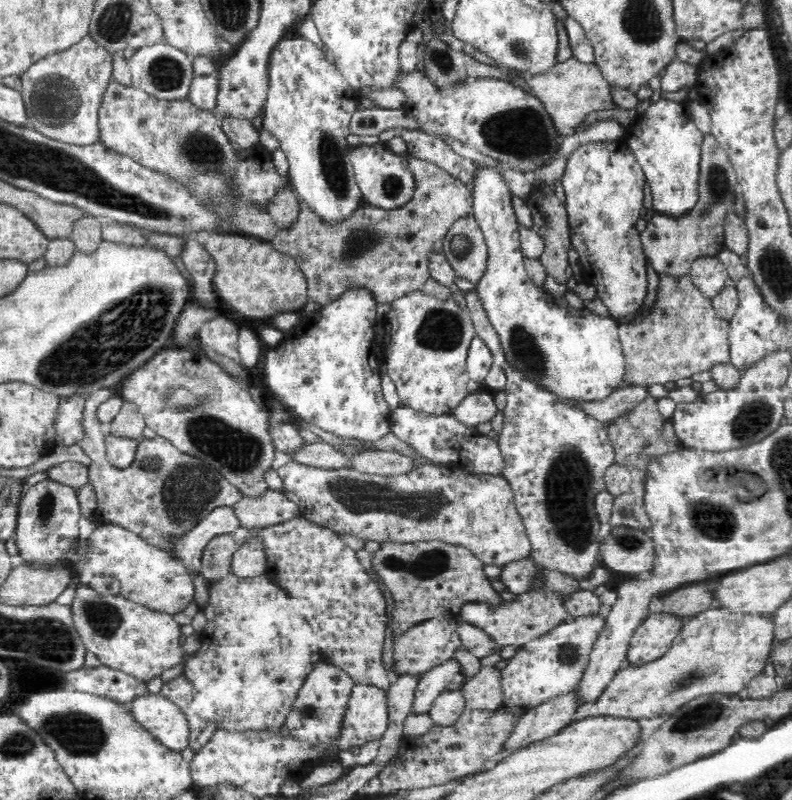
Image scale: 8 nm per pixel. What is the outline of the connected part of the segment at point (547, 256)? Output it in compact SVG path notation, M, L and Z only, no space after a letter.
M537 178L531 181L531 191L526 205L532 210L533 230L544 239L544 252L540 256L539 261L544 265L548 275L553 276L562 286L568 282L566 268L569 265L568 251L571 249L570 231L568 215L562 202L556 197L551 189L543 186Z

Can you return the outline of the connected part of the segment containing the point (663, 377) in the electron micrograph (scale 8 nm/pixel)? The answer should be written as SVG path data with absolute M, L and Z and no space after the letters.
M660 275L658 300L652 307L652 314L638 324L618 326L619 342L625 356L624 385L666 384L676 382L679 378L691 378L697 372L711 370L714 364L730 363L730 347L728 342L729 321L719 317L712 304L712 298L707 297L694 285L690 275L678 276Z

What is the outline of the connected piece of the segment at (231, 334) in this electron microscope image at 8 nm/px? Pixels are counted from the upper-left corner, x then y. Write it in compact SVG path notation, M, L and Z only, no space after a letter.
M220 318L205 322L198 330L198 339L214 349L219 355L241 364L241 356L237 347L238 327L234 320Z

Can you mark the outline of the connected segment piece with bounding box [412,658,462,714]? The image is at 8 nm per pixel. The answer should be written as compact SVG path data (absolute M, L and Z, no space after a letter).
M452 658L420 675L420 682L414 690L413 713L428 713L436 697L446 691L448 684L461 678L460 672L460 663Z

